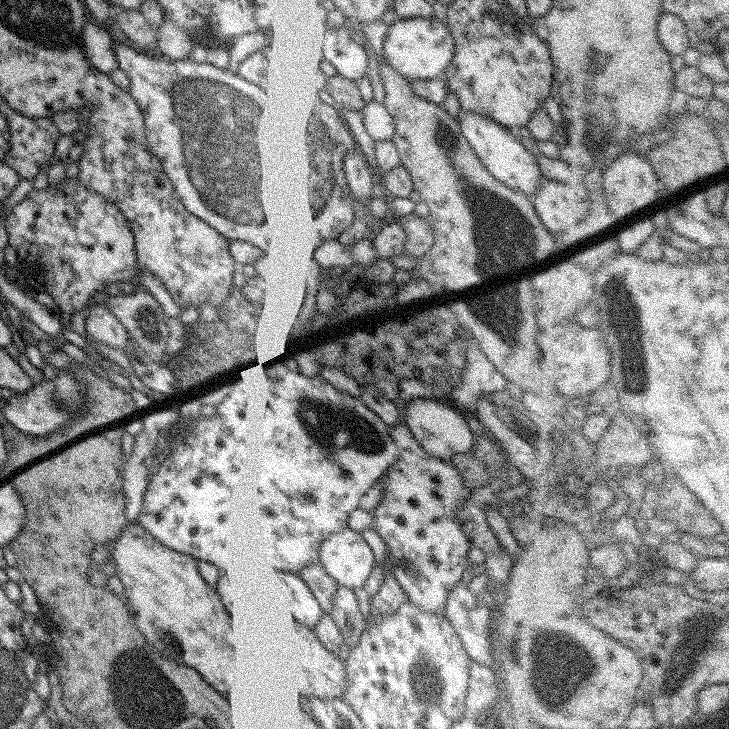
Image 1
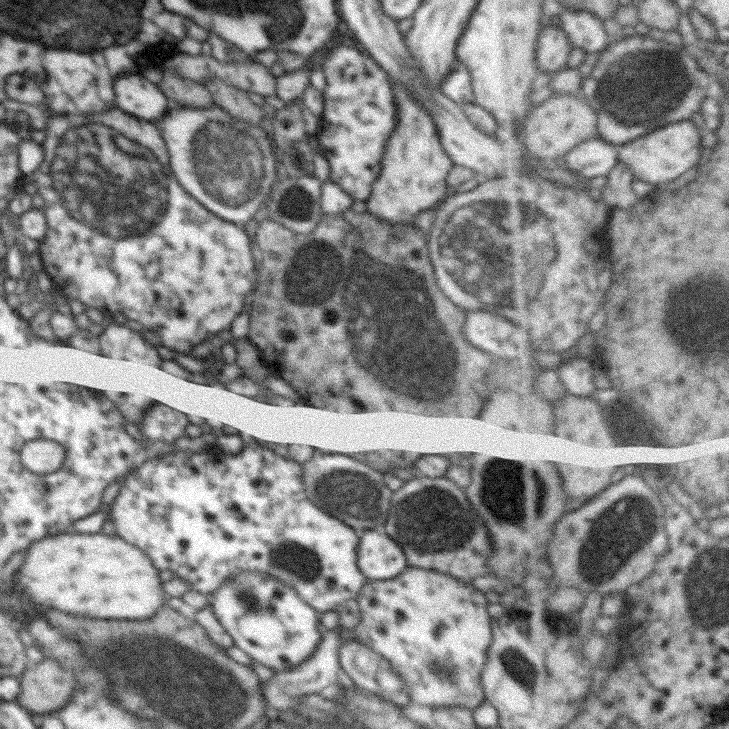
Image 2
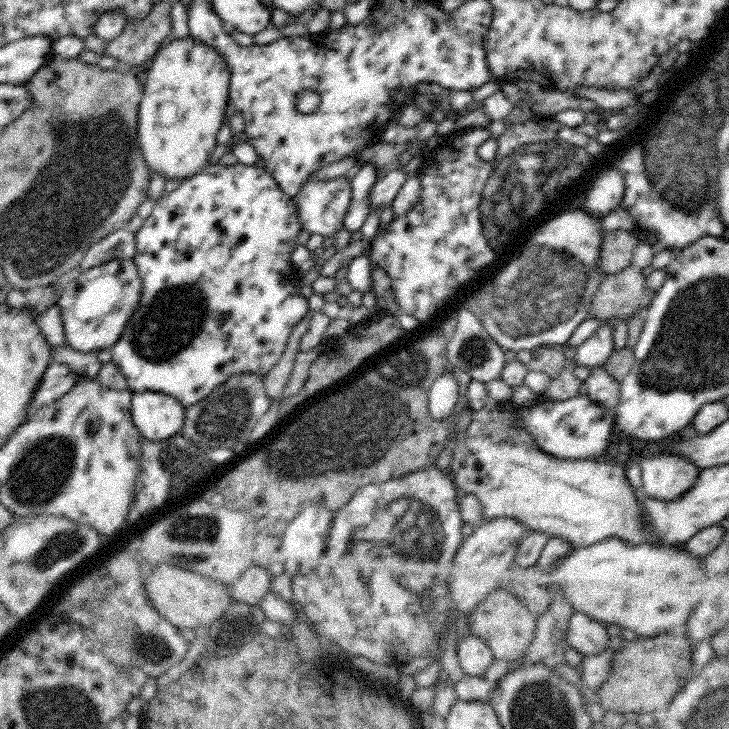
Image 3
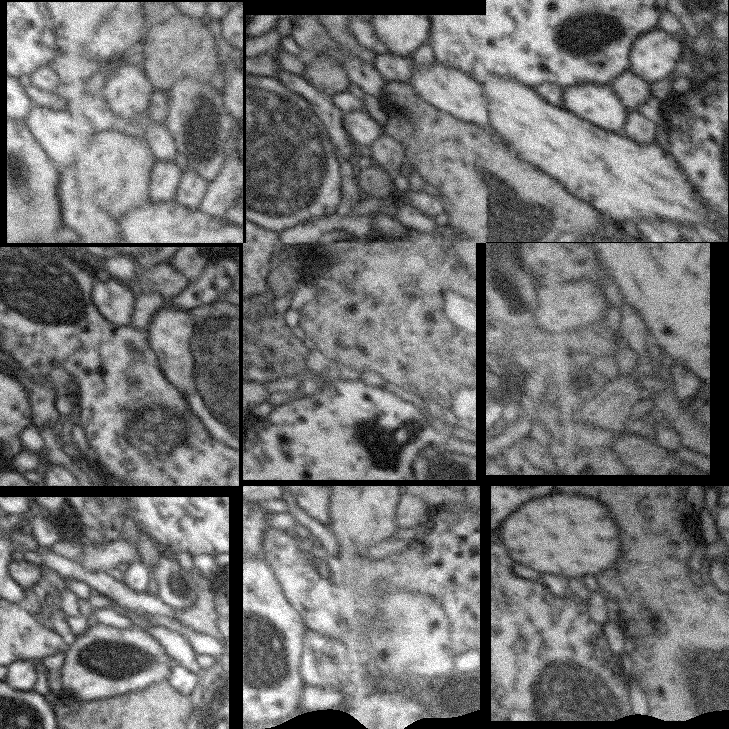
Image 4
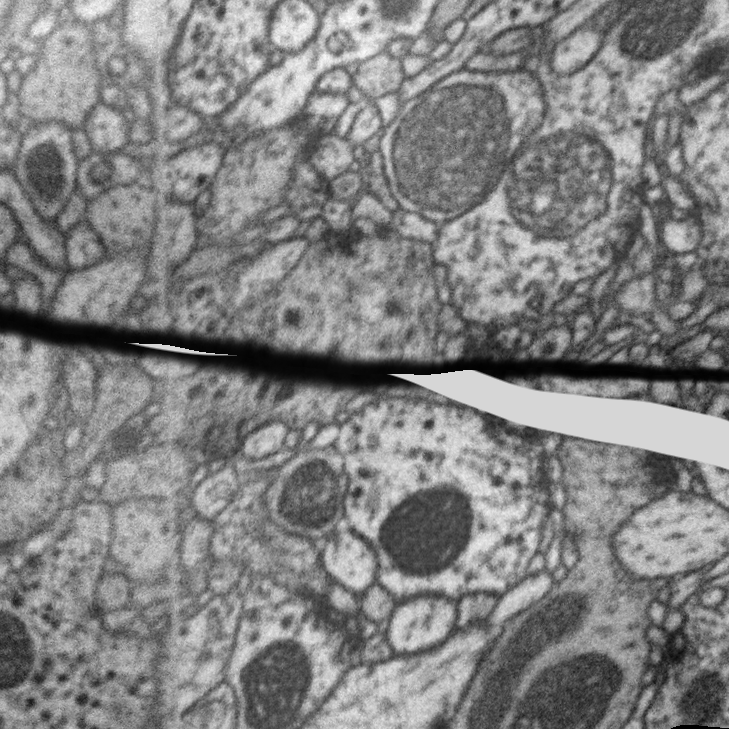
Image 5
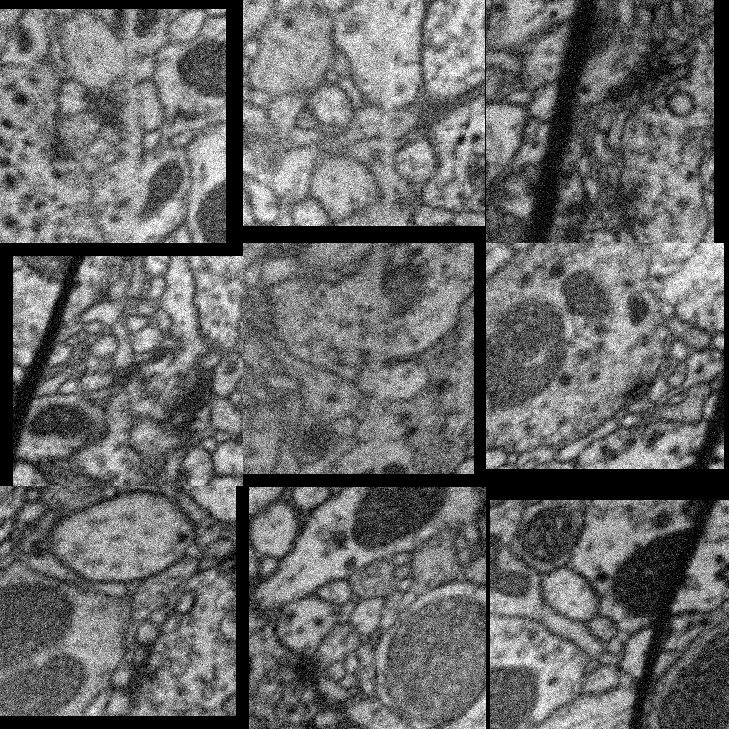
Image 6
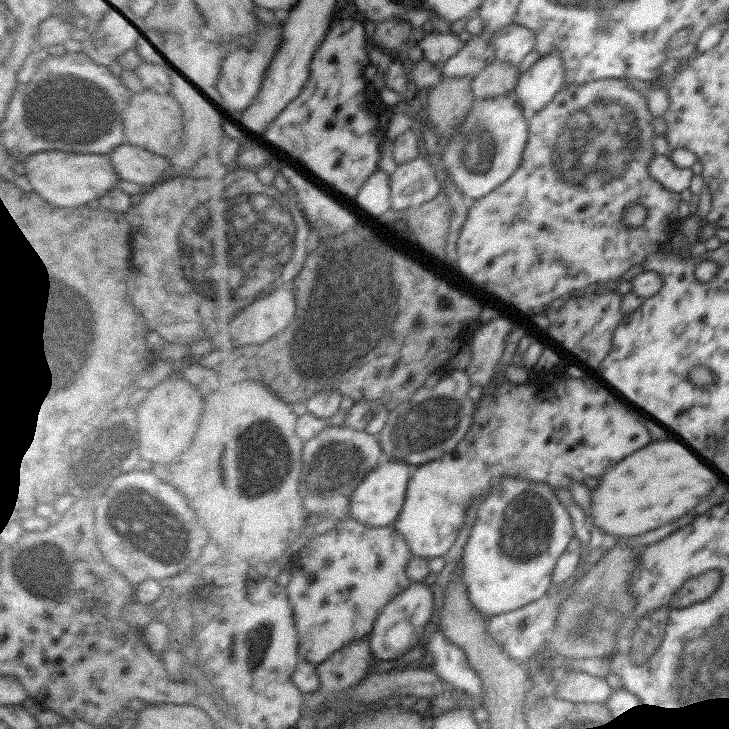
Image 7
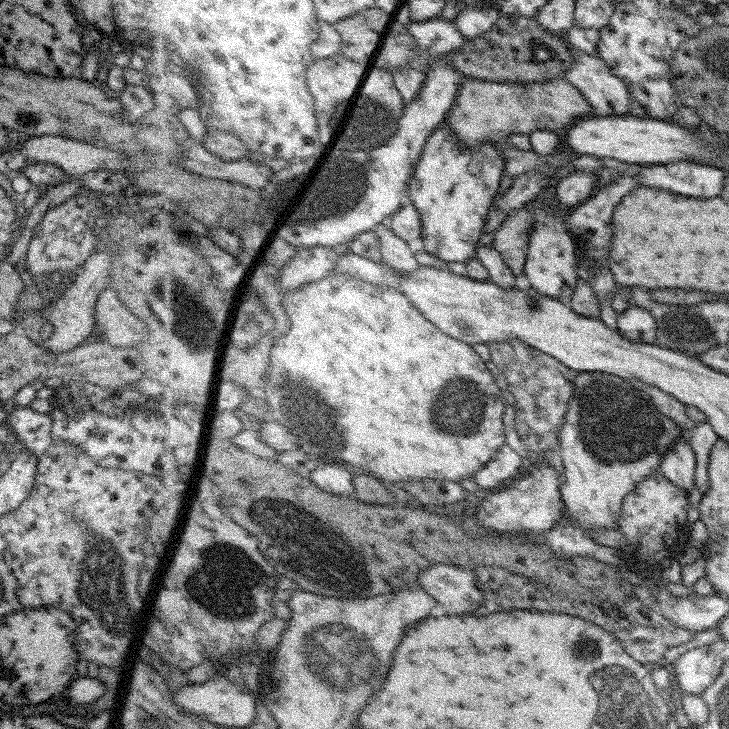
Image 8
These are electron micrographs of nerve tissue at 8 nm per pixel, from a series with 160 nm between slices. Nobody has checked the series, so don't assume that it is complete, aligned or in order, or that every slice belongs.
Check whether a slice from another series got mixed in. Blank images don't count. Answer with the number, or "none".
8

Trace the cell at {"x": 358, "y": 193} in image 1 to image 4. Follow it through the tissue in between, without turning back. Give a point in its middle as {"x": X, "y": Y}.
{"x": 332, "y": 117}

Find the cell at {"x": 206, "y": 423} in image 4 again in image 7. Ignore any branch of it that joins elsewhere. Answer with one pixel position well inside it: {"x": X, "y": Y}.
{"x": 489, "y": 142}

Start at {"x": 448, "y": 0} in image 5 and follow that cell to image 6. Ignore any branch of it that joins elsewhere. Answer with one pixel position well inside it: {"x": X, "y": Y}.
{"x": 433, "y": 563}

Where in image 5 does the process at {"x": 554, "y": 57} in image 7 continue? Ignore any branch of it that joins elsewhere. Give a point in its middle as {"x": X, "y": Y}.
{"x": 569, "y": 55}

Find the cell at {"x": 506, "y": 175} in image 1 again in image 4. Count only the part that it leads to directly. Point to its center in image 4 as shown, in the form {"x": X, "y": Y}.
{"x": 450, "y": 90}

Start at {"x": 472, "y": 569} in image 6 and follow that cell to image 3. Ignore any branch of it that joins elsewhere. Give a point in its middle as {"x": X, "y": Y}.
{"x": 616, "y": 251}

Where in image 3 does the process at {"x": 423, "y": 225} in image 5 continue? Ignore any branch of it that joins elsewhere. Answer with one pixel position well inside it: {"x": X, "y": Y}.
{"x": 472, "y": 349}

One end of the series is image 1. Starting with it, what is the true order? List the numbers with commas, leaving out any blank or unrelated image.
1, 4, 5, 6, 3, 2, 7

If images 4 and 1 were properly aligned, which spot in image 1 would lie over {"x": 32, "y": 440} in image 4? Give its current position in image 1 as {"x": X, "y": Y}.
{"x": 13, "y": 172}

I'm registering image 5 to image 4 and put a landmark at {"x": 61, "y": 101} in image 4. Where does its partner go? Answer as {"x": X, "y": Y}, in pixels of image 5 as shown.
{"x": 175, "y": 147}

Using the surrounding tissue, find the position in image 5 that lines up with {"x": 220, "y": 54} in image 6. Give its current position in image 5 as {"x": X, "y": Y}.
{"x": 260, "y": 501}

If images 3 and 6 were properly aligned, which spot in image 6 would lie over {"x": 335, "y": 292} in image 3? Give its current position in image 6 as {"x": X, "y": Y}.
{"x": 694, "y": 388}

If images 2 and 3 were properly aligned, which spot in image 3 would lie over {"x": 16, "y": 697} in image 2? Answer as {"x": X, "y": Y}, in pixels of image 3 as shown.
{"x": 69, "y": 36}

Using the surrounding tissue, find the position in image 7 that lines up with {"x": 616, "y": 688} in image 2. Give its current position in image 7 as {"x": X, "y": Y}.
{"x": 166, "y": 662}

